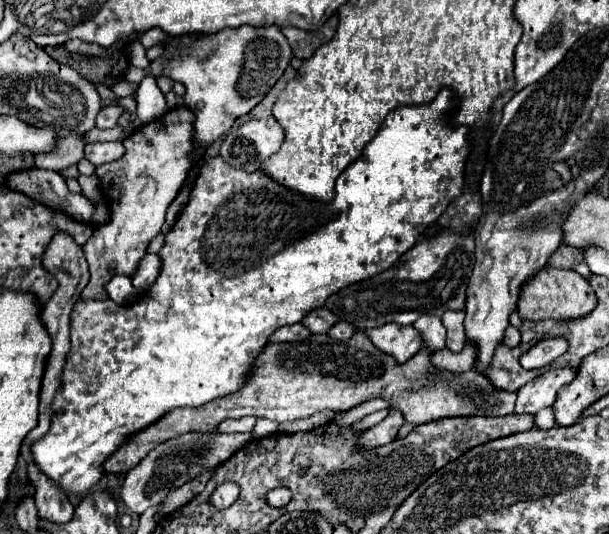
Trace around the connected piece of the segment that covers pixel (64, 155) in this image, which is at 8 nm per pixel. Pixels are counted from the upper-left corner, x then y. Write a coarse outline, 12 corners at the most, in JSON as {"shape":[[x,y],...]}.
{"shape":[[81,135],[59,139],[59,149],[35,155],[36,168],[59,171],[83,159]]}

